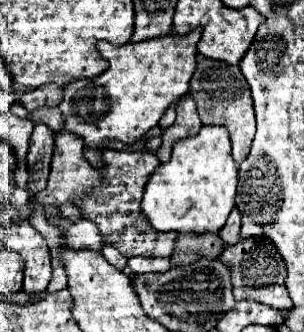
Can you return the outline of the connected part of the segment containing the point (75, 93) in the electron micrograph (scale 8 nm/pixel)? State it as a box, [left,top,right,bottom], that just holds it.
[59,29,201,147]

